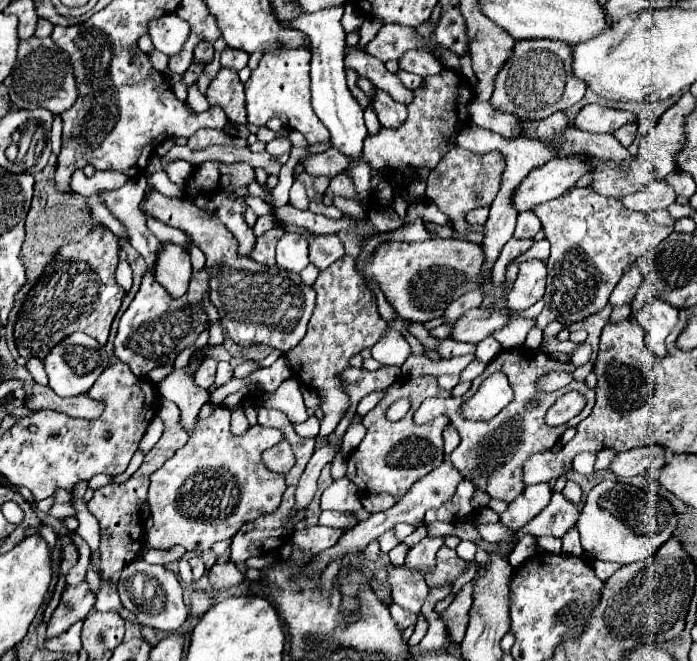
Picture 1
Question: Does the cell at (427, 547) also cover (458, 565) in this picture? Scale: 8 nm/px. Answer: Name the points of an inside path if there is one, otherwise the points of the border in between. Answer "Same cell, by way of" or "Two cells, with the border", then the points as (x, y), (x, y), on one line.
Two cells, with the border (424, 574), (427, 571), (434, 569), (438, 550), (442, 548), (442, 546), (445, 546)

